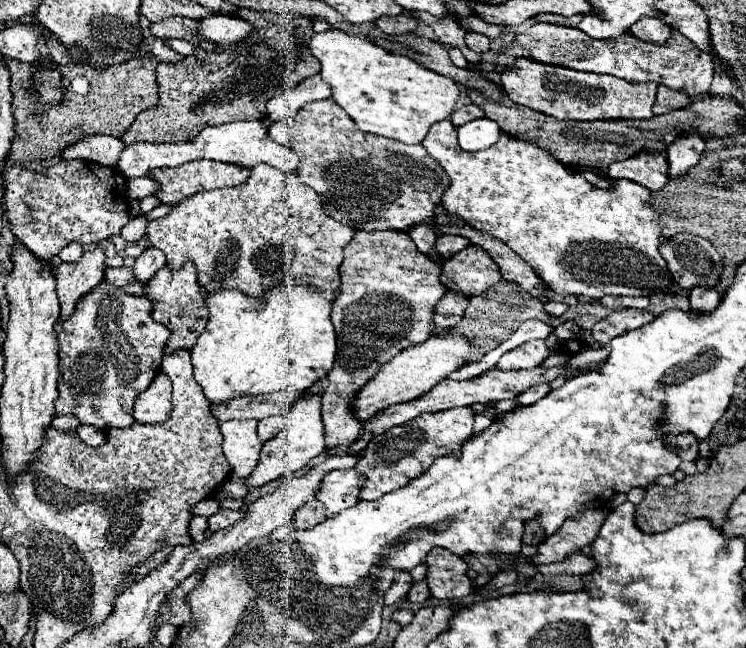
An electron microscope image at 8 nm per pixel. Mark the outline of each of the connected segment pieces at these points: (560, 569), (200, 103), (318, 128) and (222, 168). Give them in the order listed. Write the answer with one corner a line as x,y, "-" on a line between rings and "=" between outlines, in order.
581,551
573,553
567,561
561,563
549,563
549,565
539,565
537,571
545,577
555,577
555,575
585,575
593,569
593,559
589,555
583,555
=
239,9
239,17
245,19
249,25
253,25
251,37
243,39
237,47
225,49
221,45
215,45
213,51
201,49
201,43
205,37
199,37
199,21
193,21
189,17
167,17
165,21
151,23
151,33
155,37
179,37
183,41
189,41
193,45
193,53
183,57
179,63
159,63
157,77
159,77
159,103
153,111
143,111
135,117
127,133
123,133
121,141
125,145
131,145
135,141
147,141
147,143
183,143
189,139
195,139
199,131
211,125
231,123
231,121
253,121
265,117
265,103
275,97
283,89
293,89
299,85
299,81
313,77
319,73
319,59
311,55
307,43
315,35
313,21
309,17
297,15
295,19
285,17
283,13
267,13
267,11
253,11
253,9
=
331,97
319,103
309,103
307,107
299,109
299,113
291,119
271,123
269,137
297,153
297,175
301,177
301,183
319,191
329,215
335,217
339,223
351,225
353,229
403,231
415,225
415,221
433,219
433,207
441,203
443,189
447,187
447,175
443,173
441,165
435,163
433,157
429,157
421,145
403,145
395,139
363,133
=
199,159
199,161
191,161
187,165
181,167
159,167
153,169
153,173
149,177
157,179
161,183
161,189
155,193
163,203
171,203
177,205
183,199
201,193
201,191
213,191
213,189
221,189
221,187
233,187
233,185
241,185
243,181
247,181
249,177
249,167
243,165
231,165
231,163
223,163
223,161
211,161
211,159

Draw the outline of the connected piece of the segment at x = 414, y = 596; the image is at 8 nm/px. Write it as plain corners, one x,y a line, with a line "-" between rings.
419,581
419,583
413,583
409,593
407,593
407,599
411,603
421,603
425,599
429,599
429,589
427,589
427,583
425,581

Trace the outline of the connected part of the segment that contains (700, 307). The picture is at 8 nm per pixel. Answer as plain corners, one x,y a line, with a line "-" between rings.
697,285
689,291
689,303
691,303
693,313
715,309
715,303
719,303
719,299
721,299
721,293
715,287

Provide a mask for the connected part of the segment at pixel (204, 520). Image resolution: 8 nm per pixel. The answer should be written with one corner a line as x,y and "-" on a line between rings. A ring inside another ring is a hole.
194,516
189,527
189,534
194,542
205,540
205,532
208,529
208,518
205,516

